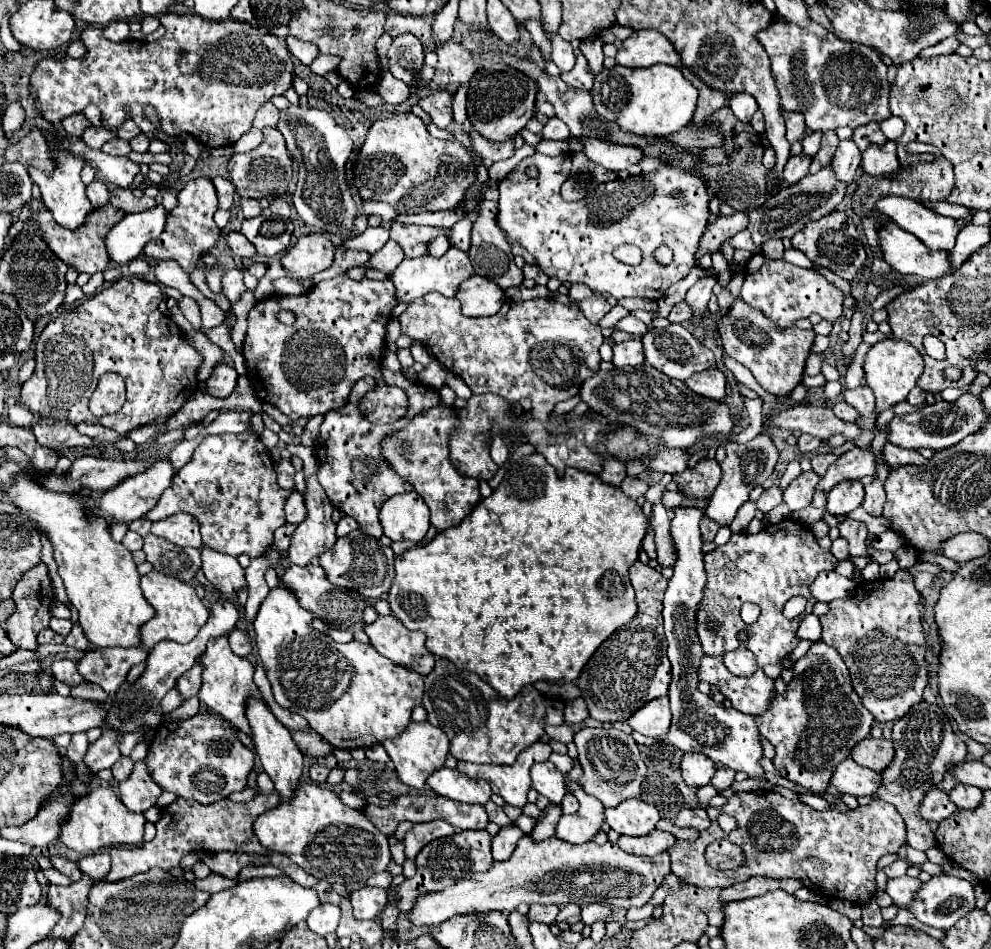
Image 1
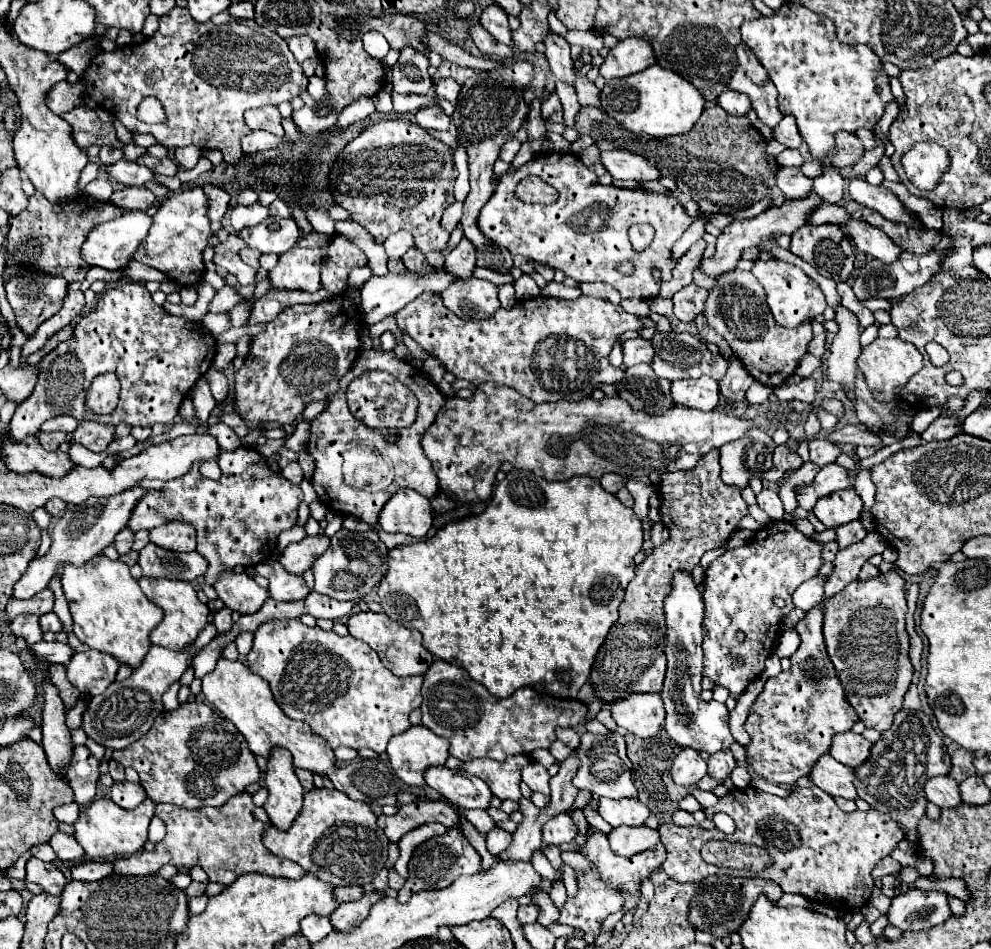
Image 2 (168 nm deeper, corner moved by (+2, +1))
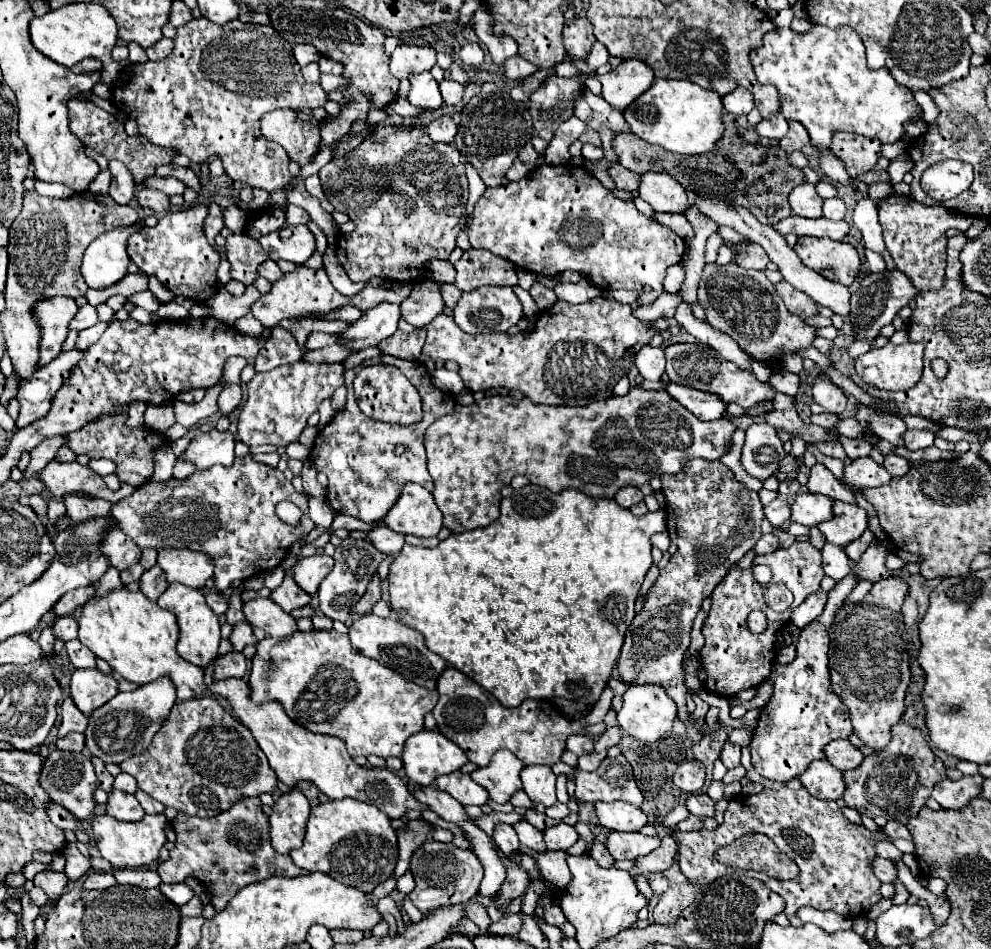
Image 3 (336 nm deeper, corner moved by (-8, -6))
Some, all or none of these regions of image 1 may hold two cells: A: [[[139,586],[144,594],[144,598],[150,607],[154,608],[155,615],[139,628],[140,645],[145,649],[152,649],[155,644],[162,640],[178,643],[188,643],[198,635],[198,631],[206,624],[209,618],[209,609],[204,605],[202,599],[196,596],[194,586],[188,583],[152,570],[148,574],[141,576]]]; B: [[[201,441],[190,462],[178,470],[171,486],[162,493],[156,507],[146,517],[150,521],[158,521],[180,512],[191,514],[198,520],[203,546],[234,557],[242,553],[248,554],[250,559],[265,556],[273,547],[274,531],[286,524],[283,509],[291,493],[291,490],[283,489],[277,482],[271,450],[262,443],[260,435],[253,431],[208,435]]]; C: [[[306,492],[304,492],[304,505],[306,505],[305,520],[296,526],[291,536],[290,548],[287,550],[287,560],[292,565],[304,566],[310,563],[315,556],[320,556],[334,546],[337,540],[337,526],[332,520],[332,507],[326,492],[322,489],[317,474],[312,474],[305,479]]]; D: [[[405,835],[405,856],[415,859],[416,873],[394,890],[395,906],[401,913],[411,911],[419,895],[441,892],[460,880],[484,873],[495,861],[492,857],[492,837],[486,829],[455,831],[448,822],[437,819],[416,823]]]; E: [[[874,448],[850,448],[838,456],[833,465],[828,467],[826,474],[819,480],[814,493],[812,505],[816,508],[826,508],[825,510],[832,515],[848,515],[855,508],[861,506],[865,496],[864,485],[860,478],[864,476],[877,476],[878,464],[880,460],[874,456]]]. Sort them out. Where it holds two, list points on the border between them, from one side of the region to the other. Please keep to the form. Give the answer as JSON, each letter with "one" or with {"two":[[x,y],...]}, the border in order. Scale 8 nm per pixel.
{"A":"one","B":"one","C":"one","D":{"two":[[455,833],[433,839],[415,858]]},"E":{"two":[[859,480],[839,481],[827,493],[826,507]]}}

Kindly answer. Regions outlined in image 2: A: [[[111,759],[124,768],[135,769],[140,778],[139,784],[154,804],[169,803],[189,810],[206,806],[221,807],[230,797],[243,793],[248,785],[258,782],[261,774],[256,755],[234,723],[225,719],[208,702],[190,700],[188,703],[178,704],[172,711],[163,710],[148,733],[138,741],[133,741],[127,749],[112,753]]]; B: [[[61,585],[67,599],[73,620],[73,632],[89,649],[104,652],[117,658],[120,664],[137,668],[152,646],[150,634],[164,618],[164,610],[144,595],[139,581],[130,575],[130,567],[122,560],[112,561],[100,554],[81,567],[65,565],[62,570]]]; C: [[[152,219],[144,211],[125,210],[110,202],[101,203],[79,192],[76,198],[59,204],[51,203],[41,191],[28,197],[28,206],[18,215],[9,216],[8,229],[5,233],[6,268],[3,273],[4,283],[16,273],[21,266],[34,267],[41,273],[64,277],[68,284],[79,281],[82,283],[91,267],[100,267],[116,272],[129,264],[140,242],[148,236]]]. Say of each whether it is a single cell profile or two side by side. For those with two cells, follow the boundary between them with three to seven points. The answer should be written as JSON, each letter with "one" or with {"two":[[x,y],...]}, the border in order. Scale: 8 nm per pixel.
{"A":"one","B":"one","C":{"two":[[125,210],[114,219],[98,223],[85,236],[79,249],[79,255],[90,267]]}}

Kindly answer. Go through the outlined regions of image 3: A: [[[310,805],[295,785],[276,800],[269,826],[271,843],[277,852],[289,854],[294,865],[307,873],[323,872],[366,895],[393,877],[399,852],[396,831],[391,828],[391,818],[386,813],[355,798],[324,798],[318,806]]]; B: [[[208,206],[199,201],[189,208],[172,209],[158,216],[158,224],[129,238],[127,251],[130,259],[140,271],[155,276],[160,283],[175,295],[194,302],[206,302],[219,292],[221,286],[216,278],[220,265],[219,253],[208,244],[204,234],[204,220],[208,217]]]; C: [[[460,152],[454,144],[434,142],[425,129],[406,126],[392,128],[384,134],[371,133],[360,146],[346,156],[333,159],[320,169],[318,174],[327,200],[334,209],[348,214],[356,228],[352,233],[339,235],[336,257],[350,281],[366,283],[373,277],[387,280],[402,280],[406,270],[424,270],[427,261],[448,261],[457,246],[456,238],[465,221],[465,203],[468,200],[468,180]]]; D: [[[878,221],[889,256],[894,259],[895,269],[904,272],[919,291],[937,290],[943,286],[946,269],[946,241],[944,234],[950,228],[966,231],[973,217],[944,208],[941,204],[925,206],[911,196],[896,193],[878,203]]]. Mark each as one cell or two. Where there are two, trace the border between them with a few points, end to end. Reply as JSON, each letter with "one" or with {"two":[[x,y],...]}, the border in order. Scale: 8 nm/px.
{"A":{"two":[[311,807],[307,817],[303,840],[298,847],[293,848],[289,853]]},"B":"one","C":"one","D":"one"}

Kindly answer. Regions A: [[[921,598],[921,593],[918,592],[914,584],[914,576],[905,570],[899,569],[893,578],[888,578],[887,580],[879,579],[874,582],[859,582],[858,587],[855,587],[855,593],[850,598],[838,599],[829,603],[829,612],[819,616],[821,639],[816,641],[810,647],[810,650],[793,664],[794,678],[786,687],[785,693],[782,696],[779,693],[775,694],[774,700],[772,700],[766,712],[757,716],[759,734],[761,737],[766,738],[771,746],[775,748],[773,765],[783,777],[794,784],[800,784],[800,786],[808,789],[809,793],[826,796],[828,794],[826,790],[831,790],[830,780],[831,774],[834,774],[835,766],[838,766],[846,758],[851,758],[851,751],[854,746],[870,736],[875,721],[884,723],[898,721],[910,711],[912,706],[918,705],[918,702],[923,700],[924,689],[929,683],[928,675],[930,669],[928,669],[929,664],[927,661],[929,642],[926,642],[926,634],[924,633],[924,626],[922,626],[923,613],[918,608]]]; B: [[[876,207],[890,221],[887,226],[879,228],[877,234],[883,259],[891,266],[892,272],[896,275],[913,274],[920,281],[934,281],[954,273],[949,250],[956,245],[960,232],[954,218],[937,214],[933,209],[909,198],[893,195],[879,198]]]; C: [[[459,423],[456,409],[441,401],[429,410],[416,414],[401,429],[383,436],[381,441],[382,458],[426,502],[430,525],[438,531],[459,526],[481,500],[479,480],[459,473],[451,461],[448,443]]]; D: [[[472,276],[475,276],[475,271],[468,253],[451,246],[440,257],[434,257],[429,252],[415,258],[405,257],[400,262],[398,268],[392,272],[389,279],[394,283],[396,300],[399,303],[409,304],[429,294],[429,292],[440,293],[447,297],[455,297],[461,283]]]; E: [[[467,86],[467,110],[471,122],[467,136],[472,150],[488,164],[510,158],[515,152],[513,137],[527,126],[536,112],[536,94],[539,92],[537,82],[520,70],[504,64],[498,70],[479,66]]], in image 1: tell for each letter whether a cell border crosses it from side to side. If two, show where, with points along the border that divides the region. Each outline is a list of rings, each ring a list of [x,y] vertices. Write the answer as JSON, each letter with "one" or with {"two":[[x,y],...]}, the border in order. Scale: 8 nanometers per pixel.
{"A":{"two":[[821,639],[831,645],[844,662],[854,691],[875,720]]},"B":{"two":[[890,222],[894,222],[909,231],[932,249],[948,250]]},"C":"one","D":"one","E":{"two":[[470,128],[475,129],[491,140],[512,139]]}}

